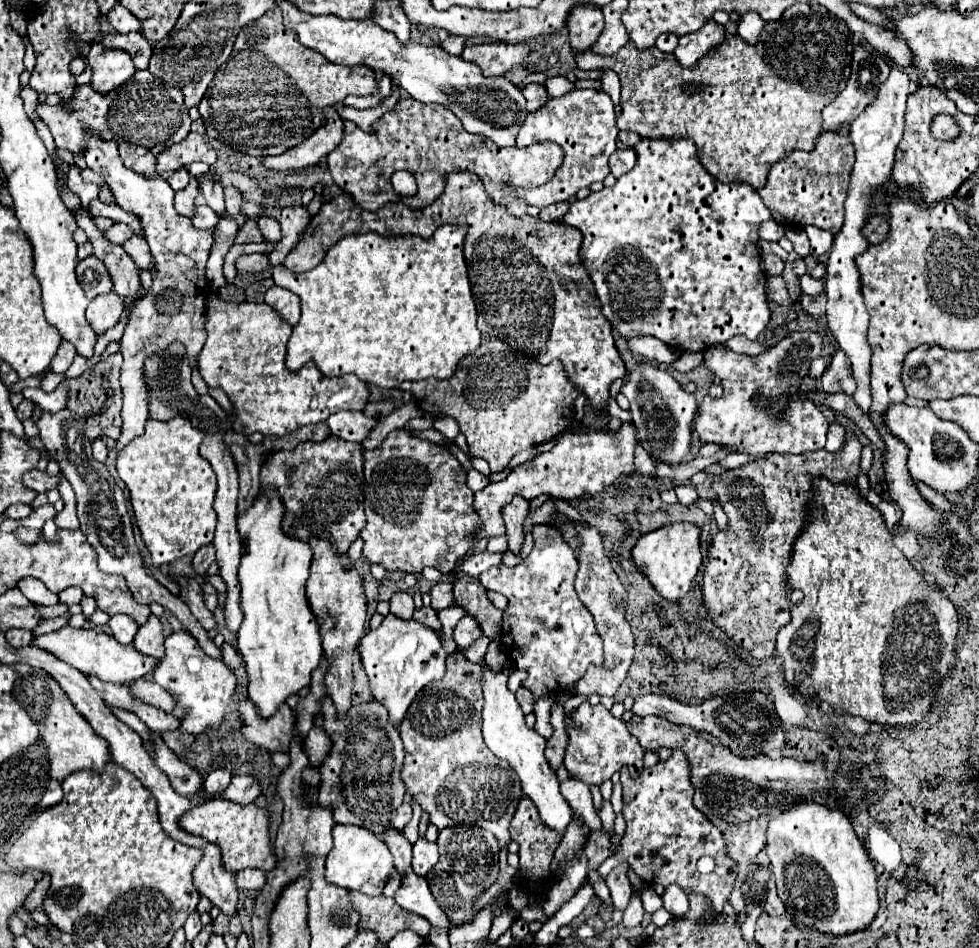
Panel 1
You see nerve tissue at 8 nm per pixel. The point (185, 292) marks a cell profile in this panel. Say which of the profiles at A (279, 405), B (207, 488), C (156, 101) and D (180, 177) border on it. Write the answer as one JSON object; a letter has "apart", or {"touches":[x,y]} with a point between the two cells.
{"A":{"touches":[204,328]},"B":{"touches":[137,436]},"C":{"touches":[117,149]},"D":{"touches":[170,185]}}

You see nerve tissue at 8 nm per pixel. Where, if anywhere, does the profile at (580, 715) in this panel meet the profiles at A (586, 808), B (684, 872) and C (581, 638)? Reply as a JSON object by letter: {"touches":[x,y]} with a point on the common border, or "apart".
{"A":{"touches":[580,780]},"B":{"touches":[629,772]},"C":"apart"}

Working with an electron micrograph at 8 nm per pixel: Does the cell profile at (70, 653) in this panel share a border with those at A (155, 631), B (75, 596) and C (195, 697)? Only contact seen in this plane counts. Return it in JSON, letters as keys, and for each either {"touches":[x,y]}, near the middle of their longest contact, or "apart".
{"A":{"touches":[145,653]},"B":"apart","C":{"touches":[155,666]}}

